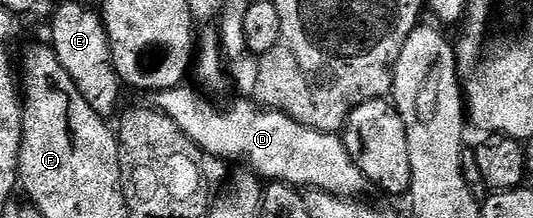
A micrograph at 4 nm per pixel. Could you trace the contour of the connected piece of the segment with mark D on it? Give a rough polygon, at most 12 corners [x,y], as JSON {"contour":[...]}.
{"contour":[[189,87],[151,94],[212,157],[272,183],[356,199],[337,134],[251,100],[215,109]]}

